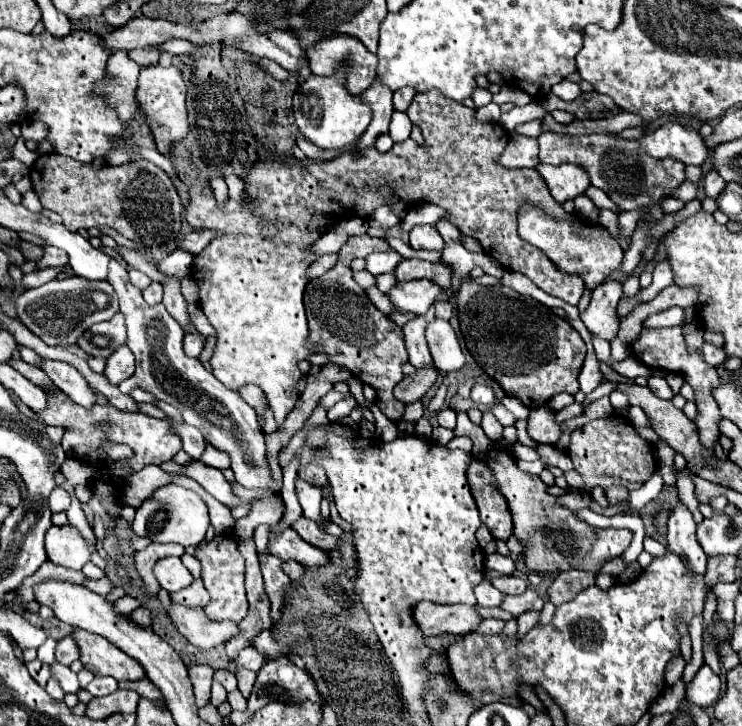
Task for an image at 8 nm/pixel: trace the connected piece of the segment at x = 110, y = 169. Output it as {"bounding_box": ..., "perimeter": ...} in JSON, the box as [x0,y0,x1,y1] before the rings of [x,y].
{"bounding_box":[30,154,182,248],"perimeter":[[[42,154],[30,168],[32,188],[44,208],[60,214],[64,226],[72,232],[80,228],[108,226],[128,240],[142,242],[152,248],[162,248],[180,232],[182,202],[164,170],[148,160],[132,160],[128,164],[104,164],[96,170],[92,164],[82,164],[62,154]]]}

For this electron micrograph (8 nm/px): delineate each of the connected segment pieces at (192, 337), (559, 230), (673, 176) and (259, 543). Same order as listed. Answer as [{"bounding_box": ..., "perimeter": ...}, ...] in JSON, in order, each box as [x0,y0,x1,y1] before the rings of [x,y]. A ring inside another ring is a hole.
[{"bounding_box":[184,334,204,358],"perimeter":[[[186,334],[184,336],[184,352],[186,352],[186,356],[198,358],[202,348],[204,348],[204,342],[202,342],[200,336],[196,336],[196,334]]]},{"bounding_box":[518,204,622,290],"perimeter":[[[522,204],[518,210],[518,236],[542,250],[562,274],[574,274],[584,280],[584,286],[594,290],[602,284],[620,264],[622,264],[622,246],[616,238],[608,234],[606,228],[596,224],[584,224],[580,228],[572,228],[566,218],[554,218],[546,210],[536,204]]]},{"bounding_box":[538,134,684,222],"perimeter":[[[590,134],[590,136],[538,136],[538,144],[540,144],[540,162],[544,164],[552,164],[558,166],[562,162],[566,164],[576,164],[580,166],[588,178],[590,184],[604,190],[610,200],[618,206],[620,212],[630,212],[630,210],[638,210],[642,212],[640,220],[644,222],[660,222],[664,218],[664,210],[660,206],[662,198],[672,196],[672,192],[684,182],[684,164],[680,164],[680,160],[672,160],[672,158],[664,158],[664,160],[654,160],[648,154],[640,156],[640,142],[638,140],[624,140],[618,134]]]},{"bounding_box":[254,524,268,554],"perimeter":[[[260,524],[256,530],[254,530],[254,542],[256,542],[256,548],[258,548],[258,554],[262,554],[262,550],[266,548],[266,544],[268,544],[268,526],[264,526],[264,524]]]}]

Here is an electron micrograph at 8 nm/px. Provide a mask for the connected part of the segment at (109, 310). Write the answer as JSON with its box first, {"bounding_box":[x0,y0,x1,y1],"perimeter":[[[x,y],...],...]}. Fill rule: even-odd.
{"bounding_box":[16,276,116,346],"perimeter":[[[80,276],[52,280],[44,286],[30,288],[16,300],[16,310],[20,322],[40,336],[40,340],[48,346],[70,346],[76,344],[78,338],[96,322],[110,320],[116,308],[116,292],[108,282],[92,282]]]}

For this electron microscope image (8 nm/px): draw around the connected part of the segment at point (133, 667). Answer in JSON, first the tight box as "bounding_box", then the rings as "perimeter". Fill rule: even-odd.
{"bounding_box":[72,628,146,680],"perimeter":[[[74,628],[72,638],[80,648],[80,662],[94,676],[112,676],[116,680],[140,680],[146,676],[136,660],[126,656],[102,636]]]}

